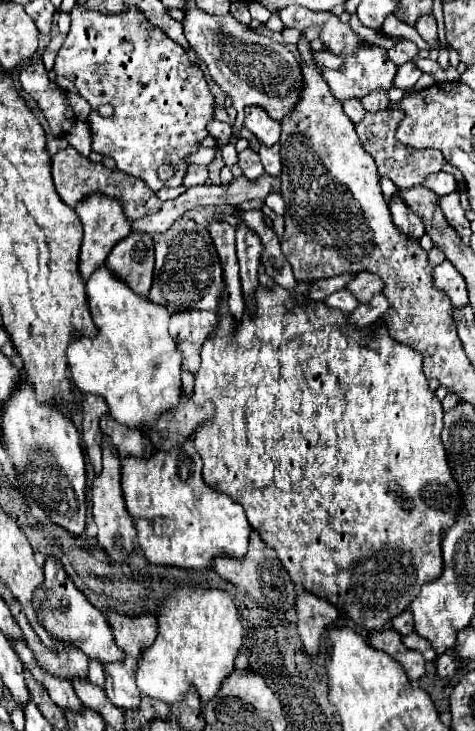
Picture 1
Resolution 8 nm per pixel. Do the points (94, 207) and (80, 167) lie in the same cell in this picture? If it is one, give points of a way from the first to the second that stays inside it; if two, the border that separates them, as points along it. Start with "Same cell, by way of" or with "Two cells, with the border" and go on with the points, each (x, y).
Two cells, with the border (75, 208), (80, 202), (85, 201), (87, 197), (110, 197), (115, 199), (115, 201), (119, 201), (119, 205), (122, 205), (123, 213), (131, 221)

